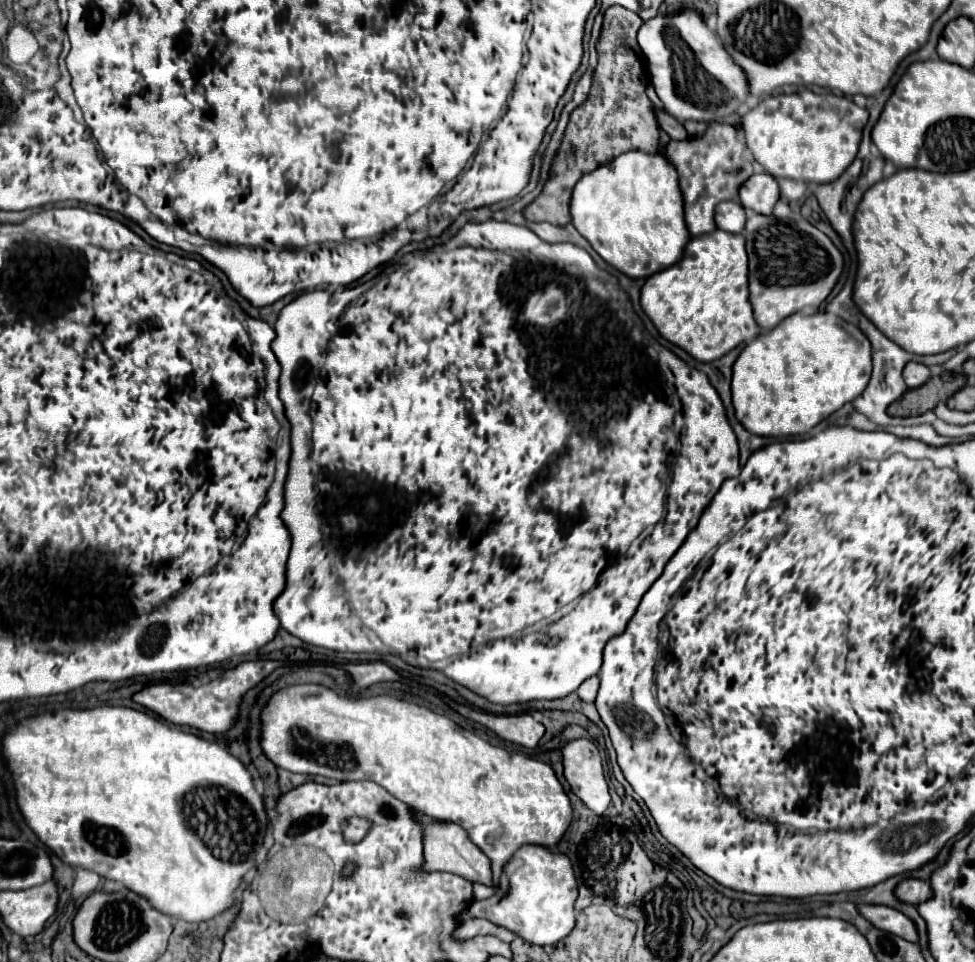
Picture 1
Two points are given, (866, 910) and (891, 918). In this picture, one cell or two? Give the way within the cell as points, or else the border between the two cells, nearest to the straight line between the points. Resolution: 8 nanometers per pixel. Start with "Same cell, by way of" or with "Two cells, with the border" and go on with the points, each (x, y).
Same cell, by way of (888, 912)

